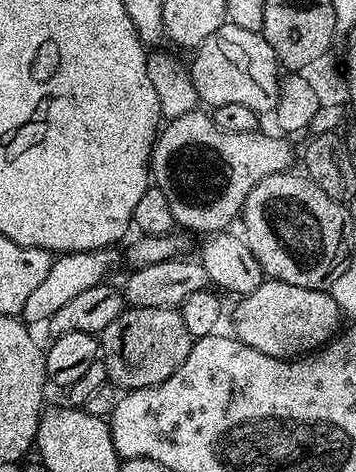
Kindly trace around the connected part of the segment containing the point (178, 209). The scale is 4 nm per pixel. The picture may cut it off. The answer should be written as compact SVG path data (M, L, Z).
M195 110L171 119L158 133L154 142L154 152L150 155L150 170L153 183L168 198L168 206L172 206L172 218L180 229L201 234L217 234L231 227L230 223L239 219L246 195L264 178L277 172L289 172L296 164L296 152L289 144L287 137L265 136L262 130L248 134L232 134L232 130L220 130L216 126L213 115L206 110Z

